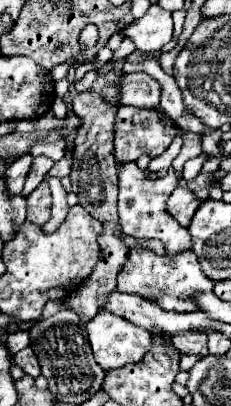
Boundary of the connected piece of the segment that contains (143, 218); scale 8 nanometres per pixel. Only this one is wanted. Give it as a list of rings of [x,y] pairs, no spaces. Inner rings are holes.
[[[124,163],[118,165],[118,177],[120,177],[120,199],[118,199],[118,215],[122,221],[122,231],[136,239],[158,239],[162,241],[166,255],[178,255],[182,251],[192,249],[192,239],[188,229],[180,227],[176,219],[172,219],[164,207],[168,201],[168,195],[178,187],[176,173],[168,173],[164,179],[146,179],[146,175],[138,169],[136,163]]]

